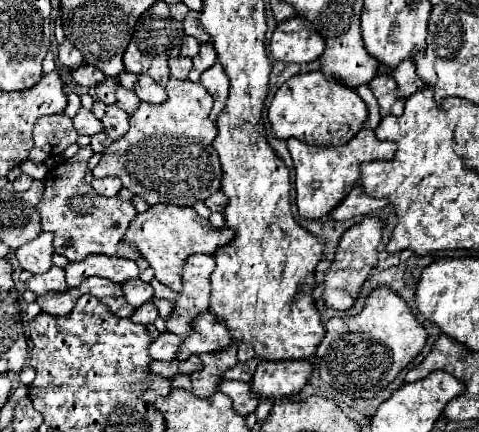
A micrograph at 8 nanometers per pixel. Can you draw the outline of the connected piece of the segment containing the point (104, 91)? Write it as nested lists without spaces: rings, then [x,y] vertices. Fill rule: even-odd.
[[[107,77],[101,85],[95,87],[95,91],[97,91],[99,99],[101,99],[105,105],[113,105],[113,103],[117,101],[117,97],[115,97],[117,87],[119,87],[119,79],[117,79],[117,77]]]

